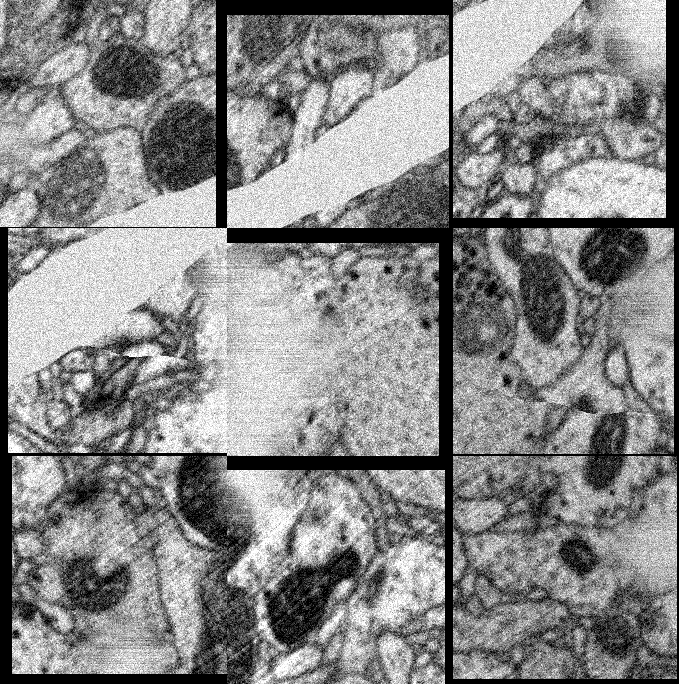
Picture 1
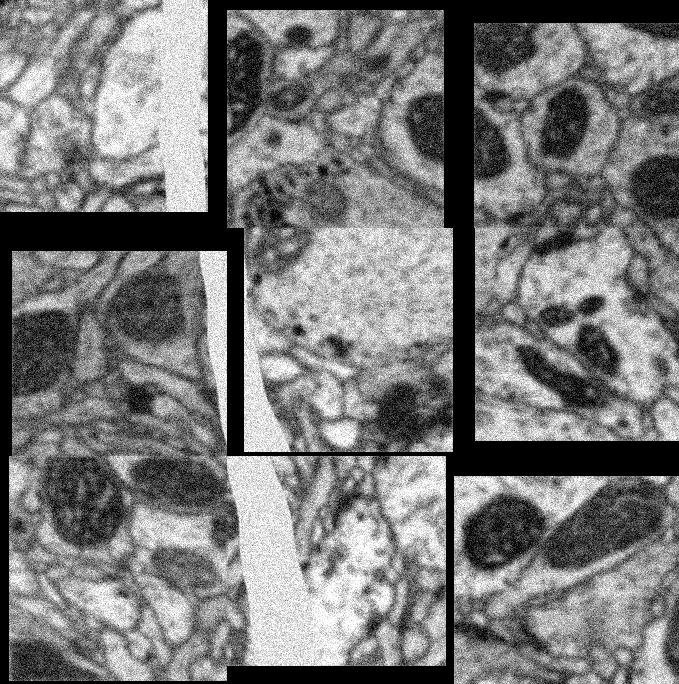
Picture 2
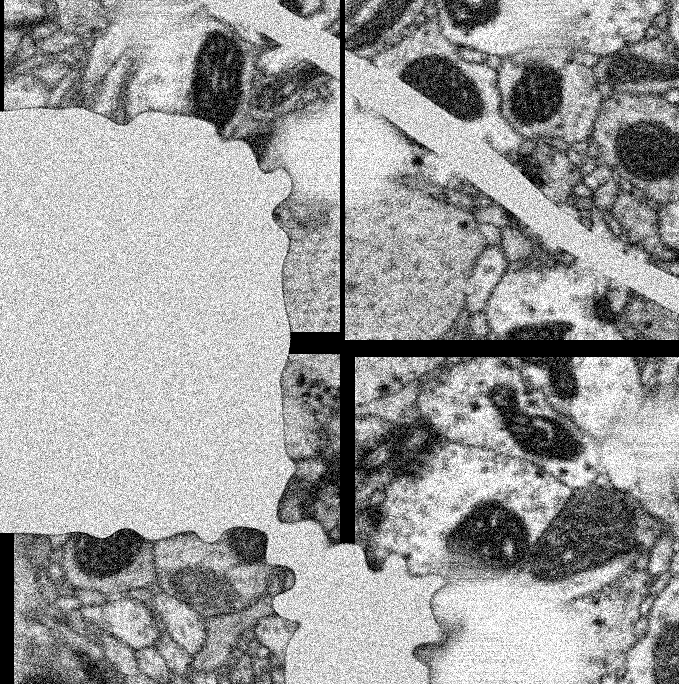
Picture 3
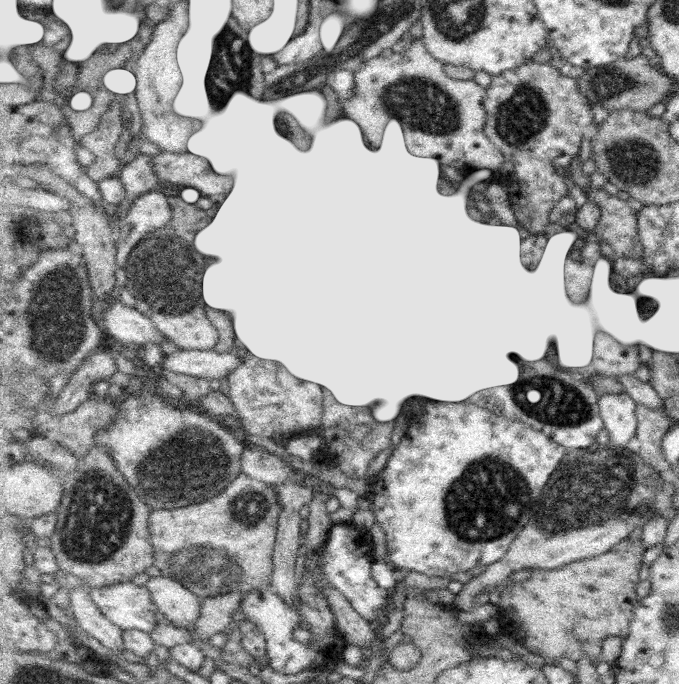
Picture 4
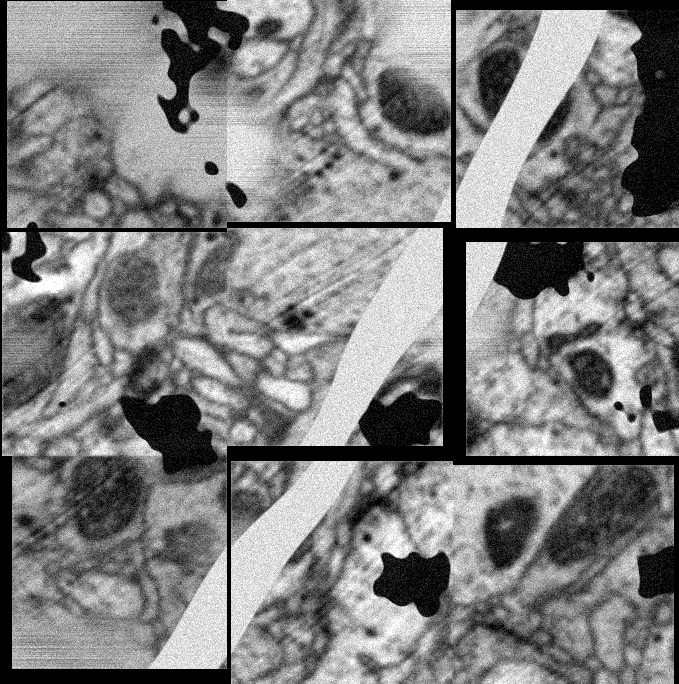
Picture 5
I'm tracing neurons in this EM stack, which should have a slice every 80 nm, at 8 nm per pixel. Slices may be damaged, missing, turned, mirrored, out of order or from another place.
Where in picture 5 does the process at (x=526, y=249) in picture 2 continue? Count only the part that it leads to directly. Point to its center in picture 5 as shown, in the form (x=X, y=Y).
(x=523, y=323)

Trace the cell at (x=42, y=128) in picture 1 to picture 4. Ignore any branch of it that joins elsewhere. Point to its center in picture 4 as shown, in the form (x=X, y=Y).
(x=130, y=605)

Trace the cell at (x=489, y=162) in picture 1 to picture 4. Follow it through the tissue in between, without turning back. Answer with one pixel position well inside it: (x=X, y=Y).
(x=152, y=213)

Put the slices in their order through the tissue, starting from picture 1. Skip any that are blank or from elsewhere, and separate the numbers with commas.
1, 4, 3, 2, 5

